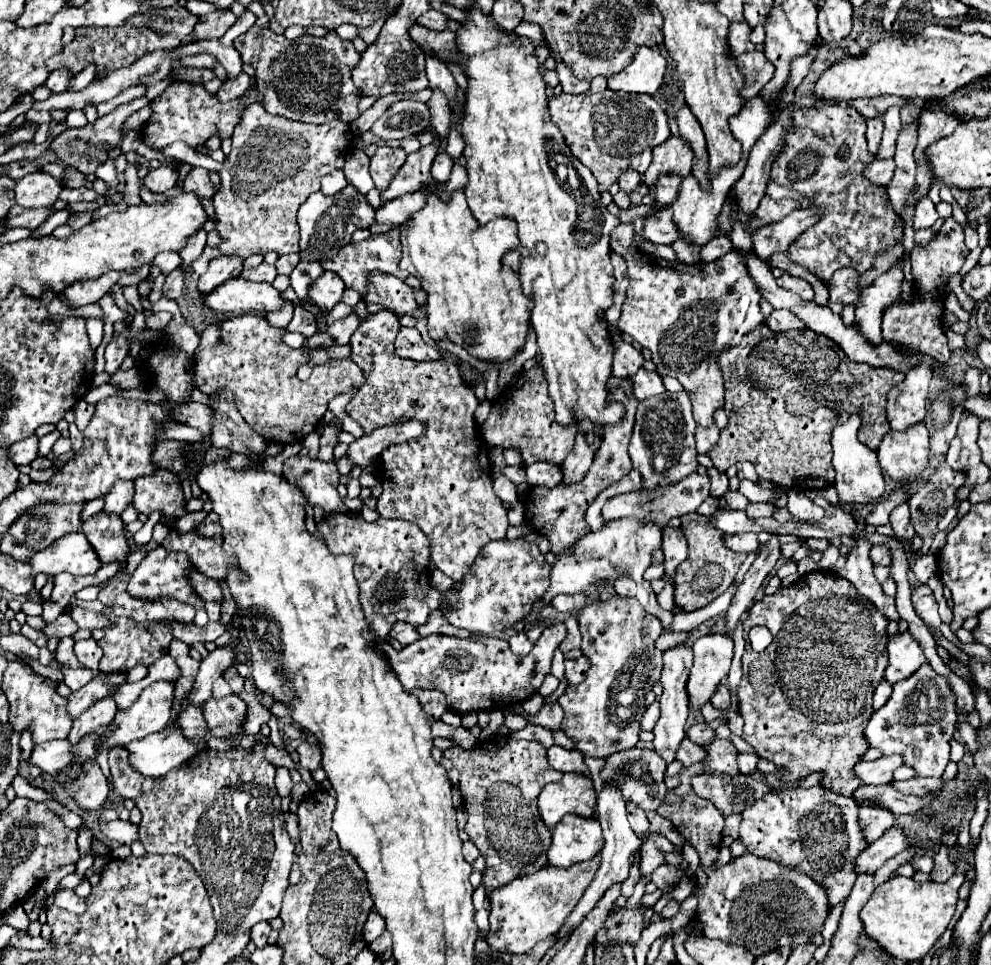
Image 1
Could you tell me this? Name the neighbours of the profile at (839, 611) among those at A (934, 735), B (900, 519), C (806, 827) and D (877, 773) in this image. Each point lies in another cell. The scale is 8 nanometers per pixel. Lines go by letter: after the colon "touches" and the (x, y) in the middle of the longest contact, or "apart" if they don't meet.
A: touches (864, 730)
B: apart
C: touches (835, 791)
D: touches (853, 772)

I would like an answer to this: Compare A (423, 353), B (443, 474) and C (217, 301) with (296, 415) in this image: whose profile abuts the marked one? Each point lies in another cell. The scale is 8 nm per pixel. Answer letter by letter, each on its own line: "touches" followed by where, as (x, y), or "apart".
A: apart
B: touches (360, 369)
C: touches (248, 312)

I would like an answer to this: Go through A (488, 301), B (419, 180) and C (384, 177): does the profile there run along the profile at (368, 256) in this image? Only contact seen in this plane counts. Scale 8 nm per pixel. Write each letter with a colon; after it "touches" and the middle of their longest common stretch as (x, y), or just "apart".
A: touches (401, 253)
B: apart
C: apart

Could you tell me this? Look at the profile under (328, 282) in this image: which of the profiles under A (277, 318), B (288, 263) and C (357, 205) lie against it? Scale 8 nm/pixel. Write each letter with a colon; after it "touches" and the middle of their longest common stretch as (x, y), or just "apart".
A: apart
B: apart
C: touches (311, 288)

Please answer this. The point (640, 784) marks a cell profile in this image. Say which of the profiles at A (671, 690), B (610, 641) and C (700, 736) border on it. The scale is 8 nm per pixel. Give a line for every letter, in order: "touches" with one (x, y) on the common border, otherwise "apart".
A: touches (660, 757)
B: touches (619, 750)
C: apart

